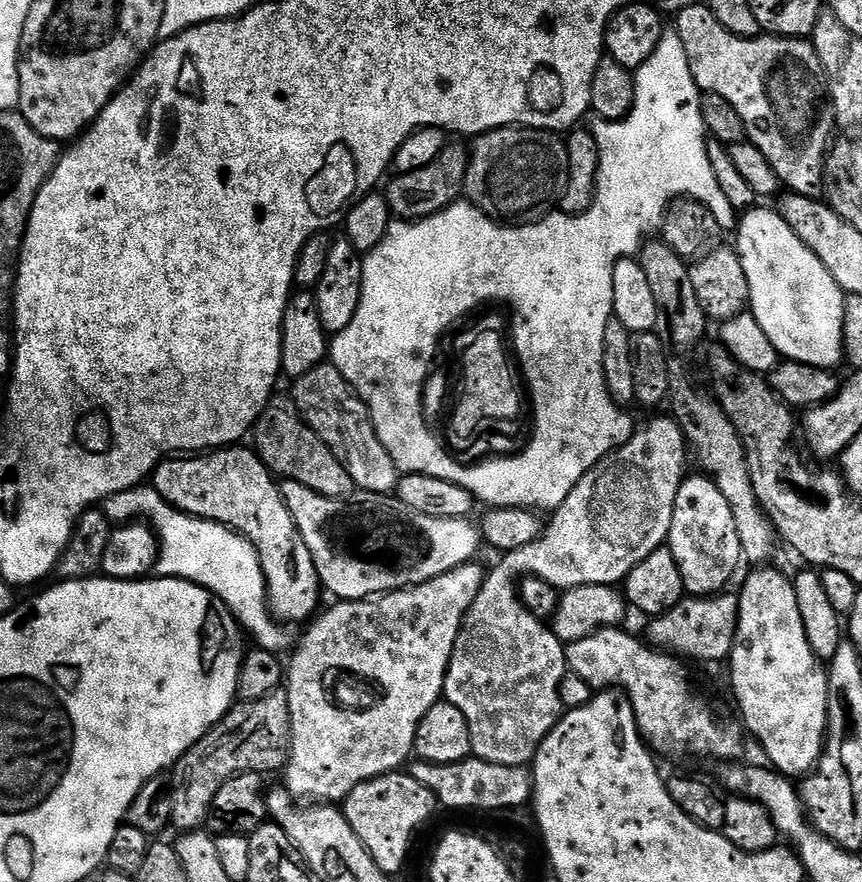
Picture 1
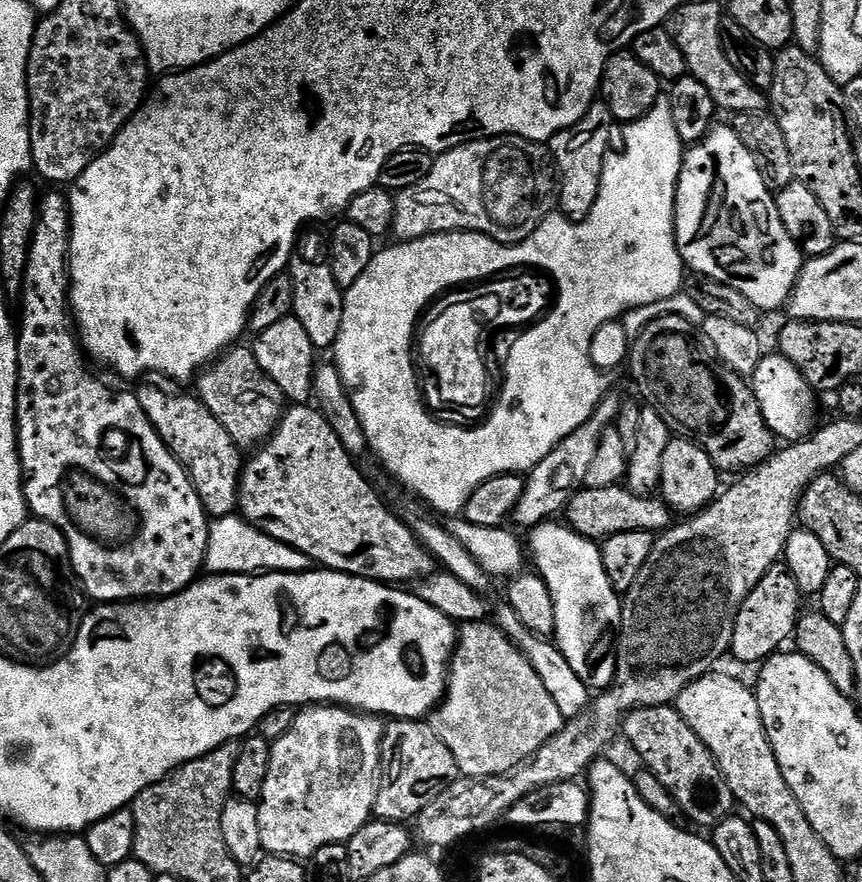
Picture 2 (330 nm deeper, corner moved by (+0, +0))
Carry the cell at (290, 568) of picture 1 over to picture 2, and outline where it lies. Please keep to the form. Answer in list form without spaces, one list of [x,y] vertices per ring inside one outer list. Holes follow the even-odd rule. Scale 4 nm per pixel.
[[[144,384],[141,388],[135,389],[138,402],[146,414],[146,418],[154,426],[154,430],[162,438],[162,442],[172,453],[174,458],[188,472],[188,479],[192,481],[194,490],[202,502],[205,512],[209,517],[219,518],[221,516],[231,516],[237,511],[240,499],[240,473],[242,471],[242,452],[236,447],[230,434],[222,430],[222,422],[210,414],[210,410],[204,401],[192,396],[171,396],[168,392],[163,392],[160,388],[155,388],[152,384]]]

